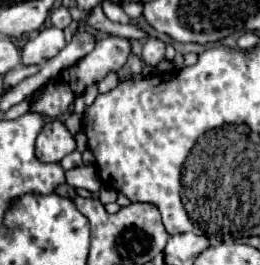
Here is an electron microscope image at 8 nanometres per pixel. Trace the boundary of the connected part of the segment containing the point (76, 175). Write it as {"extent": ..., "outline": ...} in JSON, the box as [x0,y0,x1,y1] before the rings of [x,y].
{"extent":[65,166,101,192],"outline":[[[79,166],[65,172],[65,176],[67,176],[67,184],[73,188],[85,188],[89,192],[99,192],[101,188],[101,180],[97,176],[95,166]]]}

